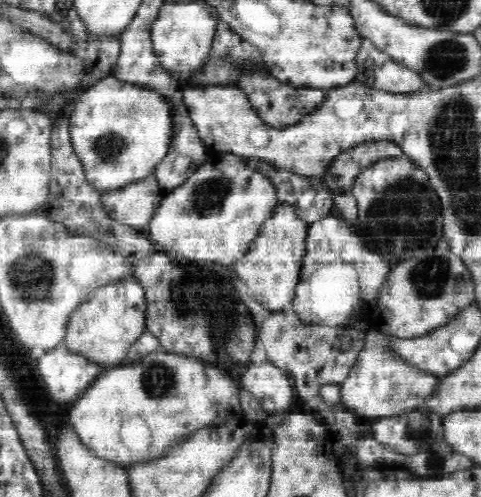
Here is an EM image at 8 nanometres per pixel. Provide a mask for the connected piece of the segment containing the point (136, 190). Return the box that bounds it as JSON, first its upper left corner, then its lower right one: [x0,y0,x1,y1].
[101,174,165,230]

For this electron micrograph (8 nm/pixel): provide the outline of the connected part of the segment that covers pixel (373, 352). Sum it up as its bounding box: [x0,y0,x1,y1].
[341,330,441,417]

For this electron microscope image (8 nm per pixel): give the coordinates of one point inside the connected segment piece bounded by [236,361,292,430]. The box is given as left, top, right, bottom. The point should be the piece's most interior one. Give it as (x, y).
(269, 385)

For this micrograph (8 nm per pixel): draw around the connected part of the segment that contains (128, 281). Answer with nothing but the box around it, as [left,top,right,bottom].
[66,276,147,362]

